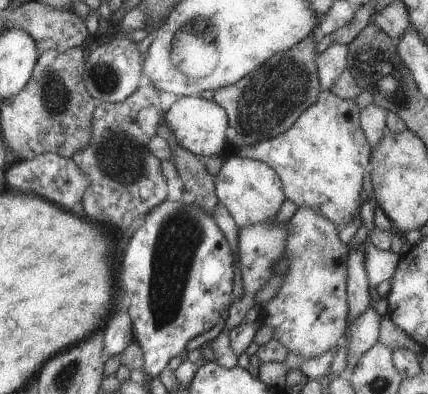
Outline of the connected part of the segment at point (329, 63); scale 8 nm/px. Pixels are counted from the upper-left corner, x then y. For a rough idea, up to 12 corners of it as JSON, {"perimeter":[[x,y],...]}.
{"perimeter":[[335,43],[317,56],[322,90],[346,69],[347,44]]}

